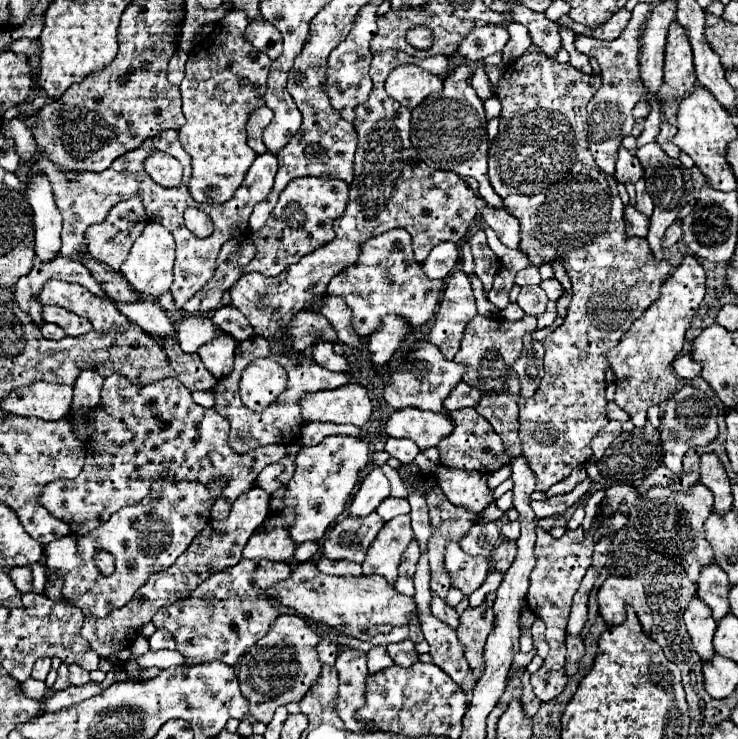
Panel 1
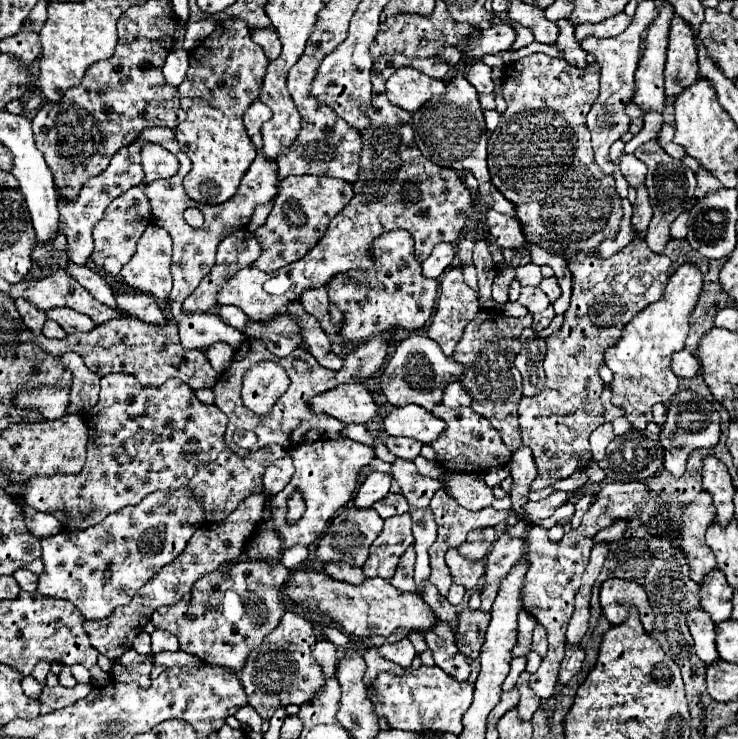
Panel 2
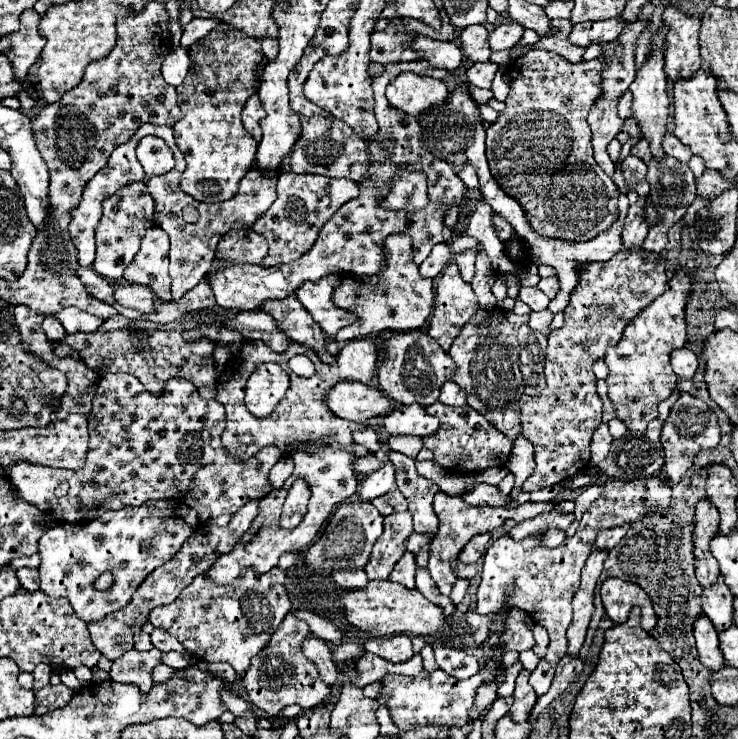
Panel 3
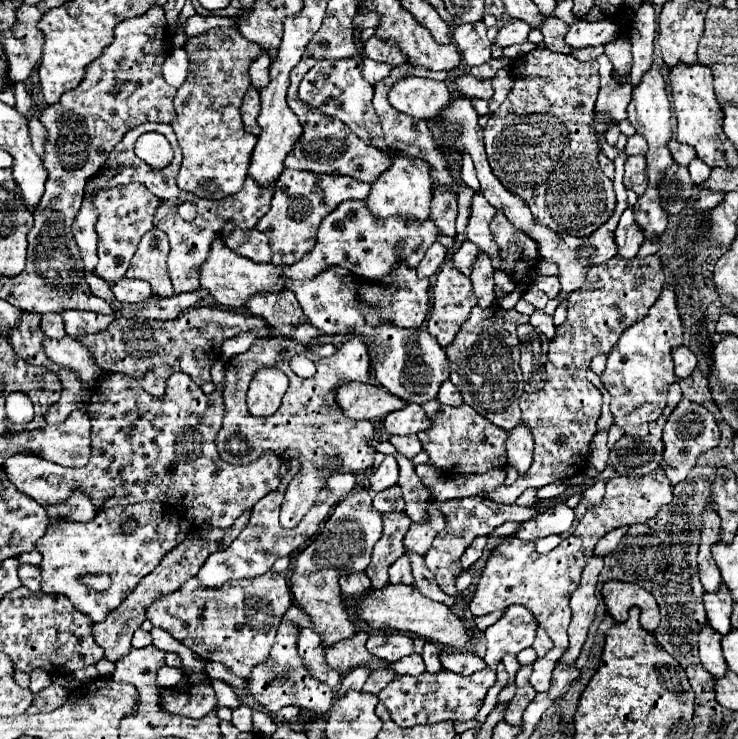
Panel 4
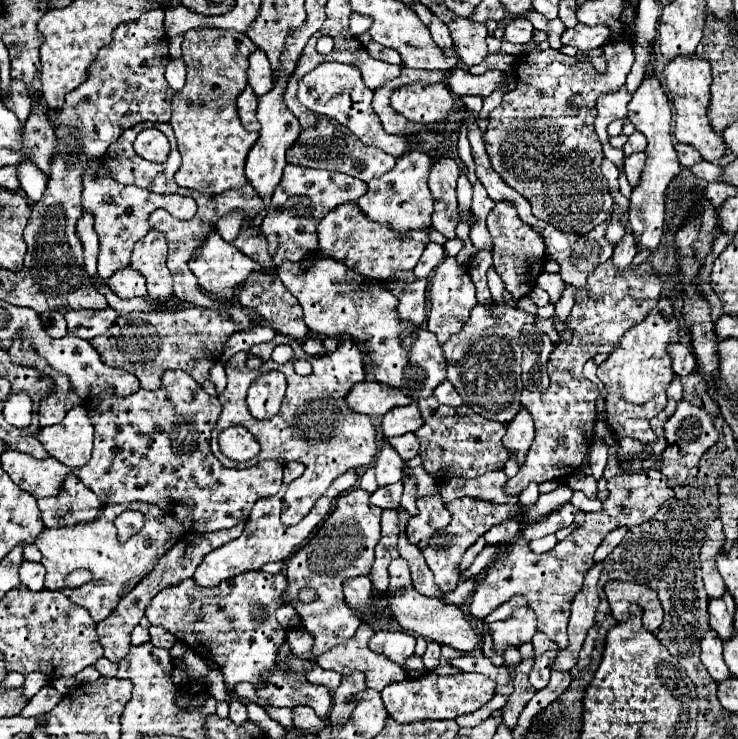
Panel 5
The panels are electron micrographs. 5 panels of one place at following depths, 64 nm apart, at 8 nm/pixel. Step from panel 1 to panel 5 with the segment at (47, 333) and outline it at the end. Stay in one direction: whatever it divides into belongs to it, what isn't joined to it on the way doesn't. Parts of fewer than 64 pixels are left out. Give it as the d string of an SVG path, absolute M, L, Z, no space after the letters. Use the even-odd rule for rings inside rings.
M44 312L44 314L40 314L40 318L42 318L42 324L44 324L44 330L52 338L64 338L68 334L66 320L60 312Z

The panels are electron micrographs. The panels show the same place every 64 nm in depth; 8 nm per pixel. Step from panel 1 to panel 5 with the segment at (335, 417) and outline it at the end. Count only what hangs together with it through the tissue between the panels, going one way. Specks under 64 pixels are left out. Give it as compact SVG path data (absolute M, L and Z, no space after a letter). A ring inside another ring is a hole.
M380 382L354 384L346 396L346 406L352 412L368 416L384 416L396 406L408 406L412 400L396 388L388 388Z

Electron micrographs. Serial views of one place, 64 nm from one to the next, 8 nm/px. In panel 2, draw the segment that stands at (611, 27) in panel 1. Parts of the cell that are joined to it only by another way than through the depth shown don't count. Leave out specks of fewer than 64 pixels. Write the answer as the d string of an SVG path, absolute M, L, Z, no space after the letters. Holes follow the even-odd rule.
M620 12L604 22L598 22L598 24L580 24L576 26L576 40L580 42L582 38L586 36L596 36L596 38L614 38L618 34L622 34L630 24L630 18Z

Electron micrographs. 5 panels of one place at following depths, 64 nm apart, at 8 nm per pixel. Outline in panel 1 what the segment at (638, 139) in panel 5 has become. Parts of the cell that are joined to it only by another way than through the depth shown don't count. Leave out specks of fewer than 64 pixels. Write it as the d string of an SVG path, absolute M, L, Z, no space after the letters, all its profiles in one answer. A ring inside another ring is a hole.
M650 142L642 148L636 150L636 158L640 160L642 168L644 168L644 178L646 178L646 190L648 194L652 196L654 200L654 214L650 218L650 232L646 236L654 256L658 260L662 260L662 236L666 232L666 228L676 220L678 212L688 204L688 200L692 198L692 192L694 192L694 186L692 186L692 176L690 176L690 170L684 168L680 164L680 160L674 160L670 158L668 154L662 152L662 148L656 144L656 142Z

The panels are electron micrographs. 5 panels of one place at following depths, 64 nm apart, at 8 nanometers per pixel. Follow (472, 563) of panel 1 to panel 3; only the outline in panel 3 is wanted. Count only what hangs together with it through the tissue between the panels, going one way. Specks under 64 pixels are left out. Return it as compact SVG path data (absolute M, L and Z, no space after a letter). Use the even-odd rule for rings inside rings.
M460 560L454 562L454 574L462 580L472 580L478 574L478 564L462 564Z

